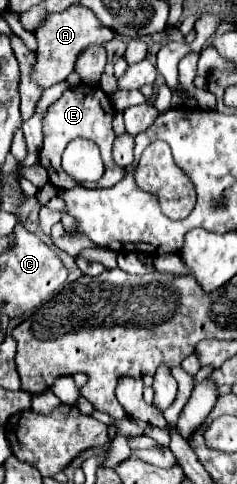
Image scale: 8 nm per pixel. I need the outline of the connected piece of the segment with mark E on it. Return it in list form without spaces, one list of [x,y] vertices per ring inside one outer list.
[[[77,85],[75,89],[69,89],[65,91],[45,113],[43,117],[43,149],[39,153],[39,163],[47,169],[47,175],[49,175],[49,181],[51,185],[55,185],[57,189],[73,189],[77,185],[75,179],[67,177],[67,173],[63,171],[61,167],[61,155],[63,155],[63,149],[69,141],[73,141],[75,137],[83,137],[83,139],[91,139],[99,145],[101,149],[101,155],[103,155],[103,161],[105,161],[105,175],[101,177],[101,181],[97,183],[83,183],[85,187],[111,187],[115,185],[117,181],[121,181],[125,177],[125,169],[119,167],[113,157],[111,157],[111,145],[113,145],[113,139],[115,139],[115,133],[113,133],[113,127],[111,127],[111,121],[113,121],[113,115],[115,115],[115,109],[111,107],[109,103],[111,99],[107,97],[107,93],[103,93],[99,87],[95,85]]]

